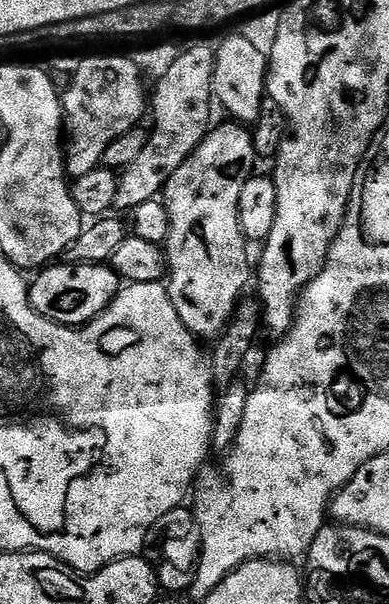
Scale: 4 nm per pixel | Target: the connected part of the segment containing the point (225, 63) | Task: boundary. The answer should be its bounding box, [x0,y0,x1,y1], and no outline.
[212,37,269,127]

